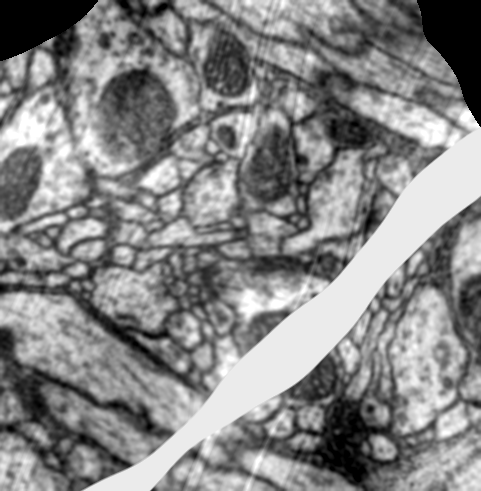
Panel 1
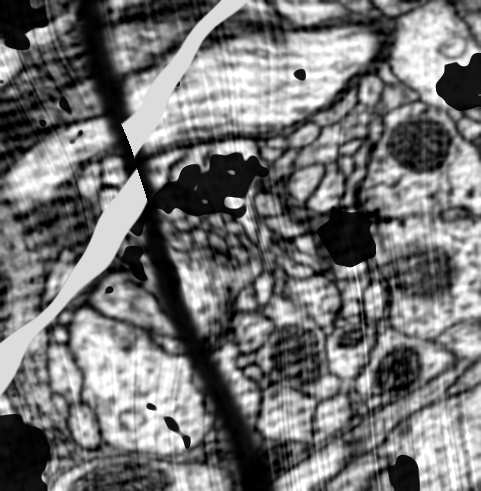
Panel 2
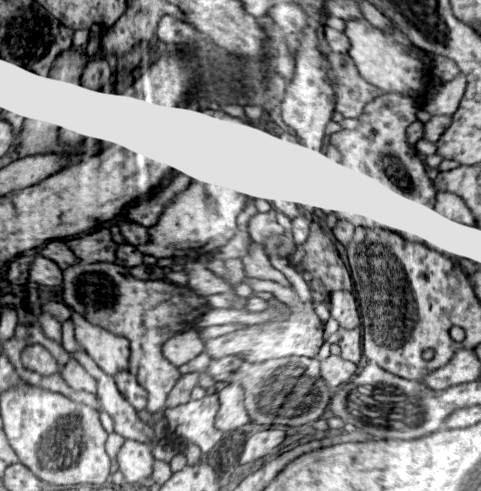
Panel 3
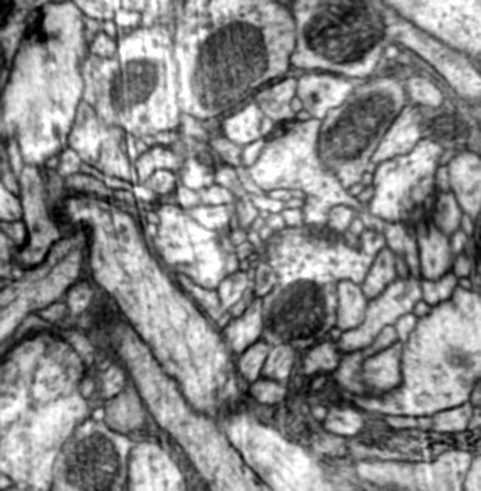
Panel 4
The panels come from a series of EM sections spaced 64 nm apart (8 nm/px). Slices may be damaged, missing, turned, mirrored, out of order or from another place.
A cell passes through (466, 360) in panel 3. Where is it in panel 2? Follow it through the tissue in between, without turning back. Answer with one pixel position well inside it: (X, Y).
(470, 342)

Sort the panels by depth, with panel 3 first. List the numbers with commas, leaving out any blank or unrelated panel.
3, 4, 1, 2

